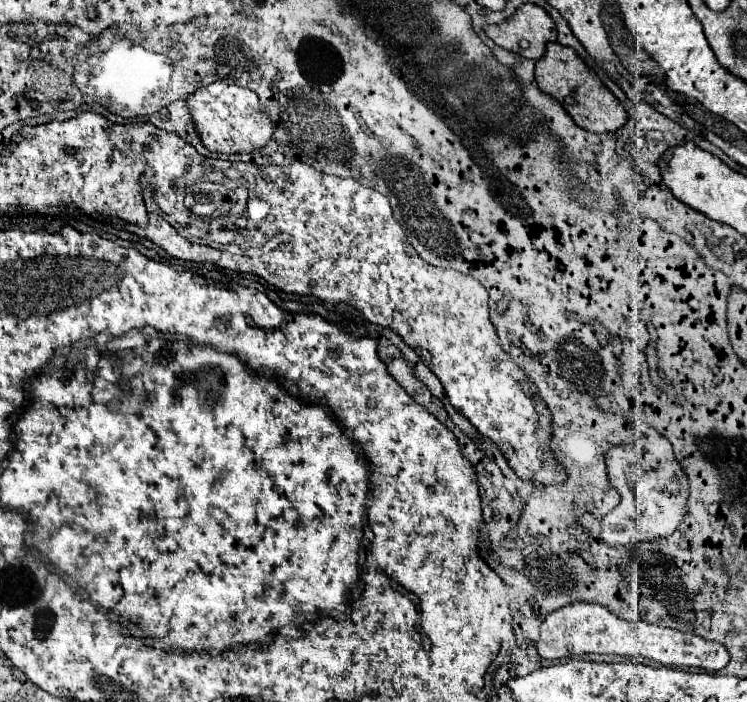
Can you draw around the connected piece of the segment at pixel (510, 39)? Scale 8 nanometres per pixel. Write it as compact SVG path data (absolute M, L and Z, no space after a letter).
M532 3L522 5L512 17L498 25L488 25L486 35L500 47L538 61L544 55L546 43L556 41L556 25L550 15Z

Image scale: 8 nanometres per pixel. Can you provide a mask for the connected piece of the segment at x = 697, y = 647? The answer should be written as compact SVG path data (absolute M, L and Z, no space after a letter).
M584 601L570 603L546 615L540 629L538 653L544 659L564 659L582 653L614 653L622 657L648 657L666 667L700 667L706 671L720 671L730 663L730 653L722 643L644 621L626 621L610 613L604 605Z

